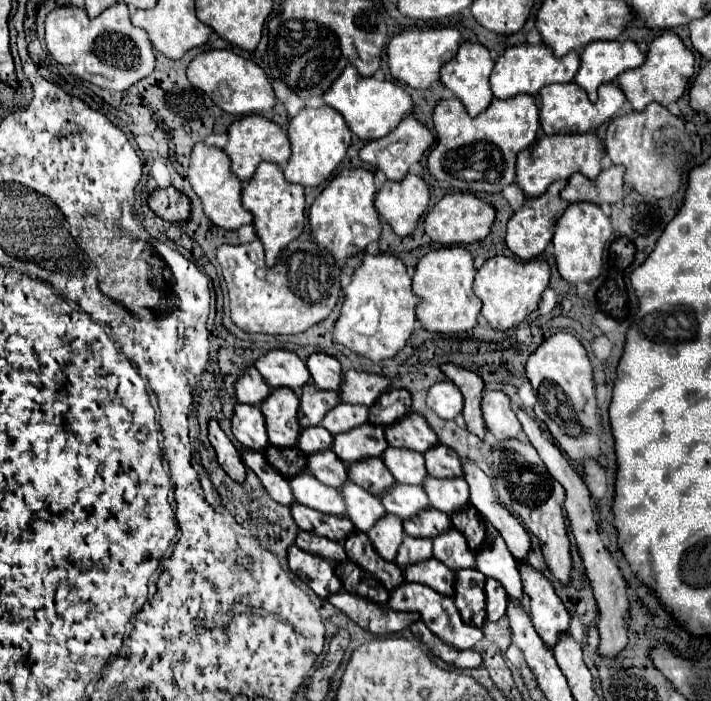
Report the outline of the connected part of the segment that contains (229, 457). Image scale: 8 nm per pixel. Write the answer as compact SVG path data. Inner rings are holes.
M215 420L209 422L209 442L217 452L217 460L223 466L223 470L239 484L245 482L245 464L237 452L237 448L233 446L233 442L225 436L225 432L219 428L219 424Z

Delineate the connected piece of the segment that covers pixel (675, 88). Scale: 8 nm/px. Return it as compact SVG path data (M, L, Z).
M661 34L649 44L645 62L639 68L627 70L625 74L621 74L617 78L617 84L623 90L629 104L633 106L633 110L637 112L645 110L645 106L651 102L659 102L661 106L667 106L683 96L687 82L695 72L693 62L695 62L693 54L685 48L685 44L679 40L677 34Z

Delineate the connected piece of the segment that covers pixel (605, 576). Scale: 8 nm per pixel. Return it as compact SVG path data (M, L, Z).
M515 408L515 412L517 412L519 422L523 424L523 430L525 430L531 446L537 450L537 454L545 462L549 474L565 488L567 518L571 522L571 530L573 530L573 536L575 536L575 542L577 542L577 548L579 548L579 554L581 554L581 560L583 560L583 566L585 566L585 574L591 580L593 596L595 596L597 606L599 606L599 620L597 620L597 628L599 628L599 636L601 636L599 652L603 656L617 656L627 644L627 630L625 630L625 614L627 614L627 608L629 608L627 586L625 586L625 580L623 580L615 560L609 556L609 552L607 552L607 548L605 548L605 544L603 544L603 540L599 536L599 524L597 524L595 514L593 514L593 506L591 506L591 496L589 496L587 484L575 472L575 468L569 462L569 458L547 436L543 436L541 426L533 418L529 418L521 408Z

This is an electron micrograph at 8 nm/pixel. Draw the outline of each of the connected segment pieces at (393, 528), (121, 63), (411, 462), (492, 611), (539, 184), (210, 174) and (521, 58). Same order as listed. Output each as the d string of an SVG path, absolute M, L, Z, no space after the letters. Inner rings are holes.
M385 514L385 518L381 518L381 522L377 522L377 526L367 532L367 536L383 560L395 562L397 550L405 538L405 530L403 524L393 518L393 514Z
M115 4L97 18L87 18L83 8L63 6L45 18L45 44L51 56L71 68L75 76L107 90L127 90L153 72L155 52L145 30L135 28L129 20L129 8Z
M389 448L383 454L383 462L389 468L389 472L395 476L395 480L401 484L423 486L423 482L427 478L423 454L413 454L409 450Z
M487 578L485 596L487 596L487 620L499 622L507 614L507 604L509 604L505 588L497 580Z
M575 134L575 136L557 136L539 138L533 146L525 148L521 154L517 154L517 186L523 190L527 198L537 198L545 194L545 190L557 182L567 180L571 174L583 174L585 178L593 180L601 172L601 158L605 150L601 140L595 134Z
M197 142L189 160L189 182L195 194L201 198L205 216L219 228L237 230L253 222L253 216L241 206L241 180L229 172L229 158L215 146Z
M543 44L511 46L497 58L495 68L491 72L489 84L491 84L493 98L511 98L511 96L517 96L517 94L537 96L543 86L571 82L573 74L577 72L577 66L579 66L579 54L577 52L569 52L563 58L555 58L551 54L551 50Z

